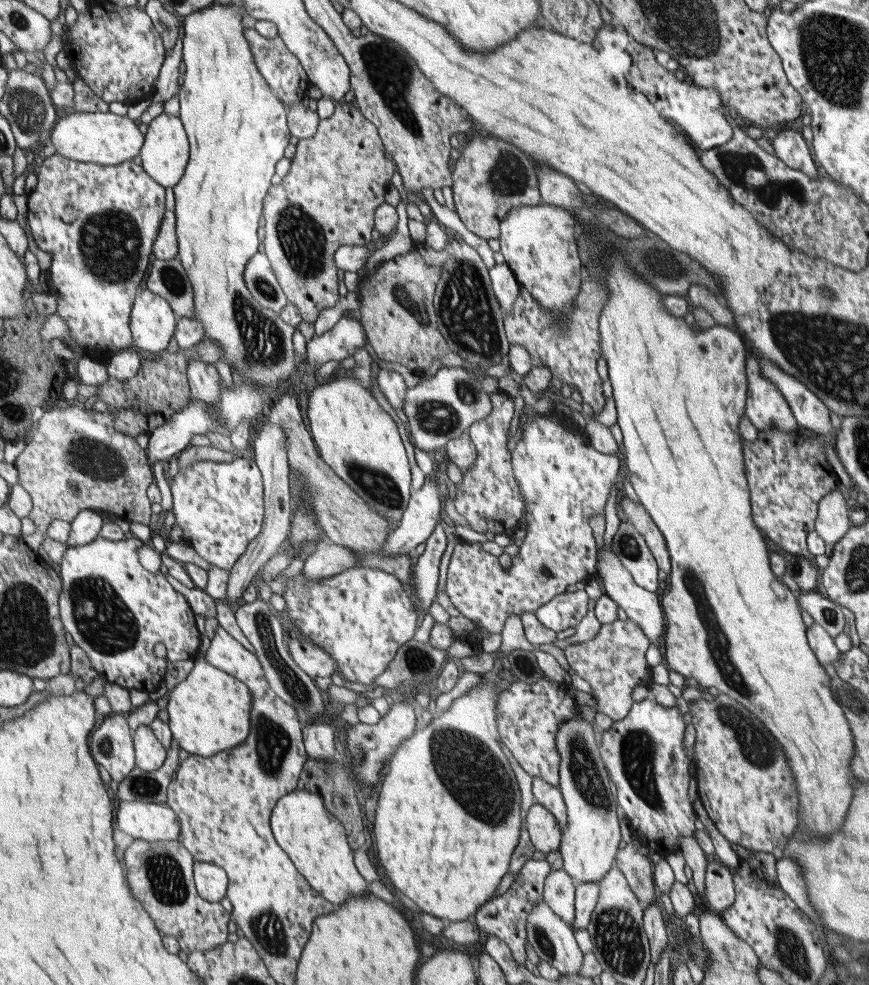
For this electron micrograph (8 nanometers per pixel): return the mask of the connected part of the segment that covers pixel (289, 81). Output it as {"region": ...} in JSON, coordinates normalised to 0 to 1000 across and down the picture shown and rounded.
{"region":[[[283,28],[282,38],[293,57],[293,63],[299,73],[304,75],[304,79],[307,80],[312,91],[328,107],[335,108],[335,106],[348,104],[350,97],[354,95],[356,79],[346,63],[335,51],[331,51],[327,42],[321,37],[304,39],[293,28]]]}

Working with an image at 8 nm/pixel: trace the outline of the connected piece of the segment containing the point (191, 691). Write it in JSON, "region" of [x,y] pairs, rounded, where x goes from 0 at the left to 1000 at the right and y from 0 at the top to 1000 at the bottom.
{"region":[[[236,666],[224,670],[223,679],[214,690],[196,704],[191,721],[194,738],[207,759],[239,771],[258,761],[280,755],[290,744],[291,705],[276,689],[244,676]]]}

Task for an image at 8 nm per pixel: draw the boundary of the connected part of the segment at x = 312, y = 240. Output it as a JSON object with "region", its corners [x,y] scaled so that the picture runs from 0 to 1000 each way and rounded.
{"region":[[[402,101],[397,103],[387,103],[386,112],[382,119],[375,121],[368,121],[367,135],[364,139],[358,141],[345,141],[343,147],[338,149],[338,160],[334,169],[331,178],[327,181],[321,181],[318,189],[313,189],[307,196],[307,200],[304,201],[304,256],[307,258],[310,265],[312,266],[312,272],[322,288],[325,294],[328,296],[330,304],[334,308],[339,309],[348,320],[350,327],[361,328],[366,323],[369,315],[374,313],[382,313],[387,307],[389,307],[389,280],[387,280],[387,269],[382,266],[382,262],[386,262],[384,256],[396,248],[396,250],[417,250],[417,248],[423,248],[428,242],[428,234],[430,234],[430,216],[437,208],[443,207],[442,201],[444,201],[444,195],[446,195],[446,187],[449,187],[449,181],[456,174],[455,164],[446,162],[444,156],[442,156],[442,148],[440,148],[441,142],[435,138],[434,128],[425,122],[421,122],[421,118],[414,116],[415,112],[407,110],[406,103]]]}

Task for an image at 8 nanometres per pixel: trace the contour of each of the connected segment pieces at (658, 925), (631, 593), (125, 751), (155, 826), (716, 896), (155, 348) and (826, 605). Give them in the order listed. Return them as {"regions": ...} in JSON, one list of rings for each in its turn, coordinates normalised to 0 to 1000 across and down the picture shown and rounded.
{"regions":[[[[750,917],[740,929],[740,943],[749,960],[749,978],[756,979],[759,969],[771,961],[770,947],[766,942],[768,937],[761,929],[761,924],[755,917]]],[[[695,555],[694,561],[690,563],[690,559],[687,558],[687,581],[692,584],[693,600],[697,602],[723,625],[724,629],[732,632],[736,639],[743,644],[747,651],[750,651],[755,656],[763,655],[764,651],[764,623],[762,623],[761,609],[754,601],[743,599],[732,593],[728,585],[719,578],[719,575],[713,571],[713,568],[703,558]]],[[[138,725],[124,728],[106,745],[106,766],[124,782],[128,792],[140,794],[158,779],[152,752],[147,730]]],[[[136,811],[136,843],[152,851],[175,854],[206,853],[208,835],[206,828],[190,814],[147,814]]],[[[823,873],[814,877],[811,914],[820,926],[830,926],[846,915],[843,883]]],[[[167,292],[157,302],[155,313],[152,314],[154,350],[174,358],[191,355],[203,329],[198,314],[192,304]]],[[[947,600],[923,601],[918,611],[923,619],[934,625],[937,631],[946,636],[957,649],[971,641],[974,631],[970,617],[951,606]]]]}

